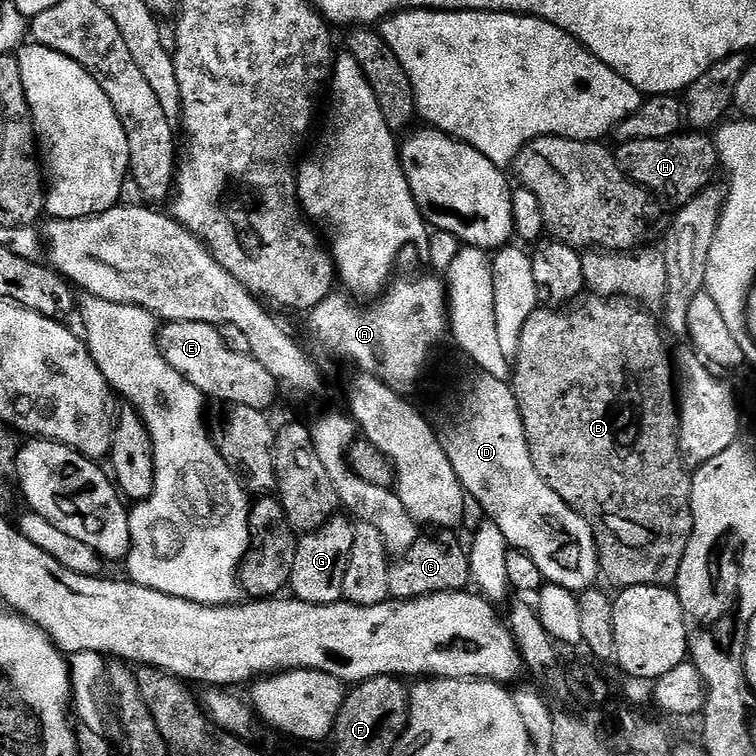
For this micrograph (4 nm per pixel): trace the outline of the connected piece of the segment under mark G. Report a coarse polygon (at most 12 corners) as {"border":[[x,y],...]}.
{"border":[[333,516],[297,539],[290,585],[307,604],[344,600],[356,524]]}

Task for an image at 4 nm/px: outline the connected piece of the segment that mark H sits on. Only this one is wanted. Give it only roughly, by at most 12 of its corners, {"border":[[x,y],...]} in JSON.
{"border":[[696,130],[621,143],[629,180],[673,206],[713,183],[720,154]]}

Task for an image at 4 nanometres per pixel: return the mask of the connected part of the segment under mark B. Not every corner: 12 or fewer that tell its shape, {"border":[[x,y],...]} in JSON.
{"border":[[538,307],[510,379],[534,470],[616,590],[692,536],[647,307]]}

